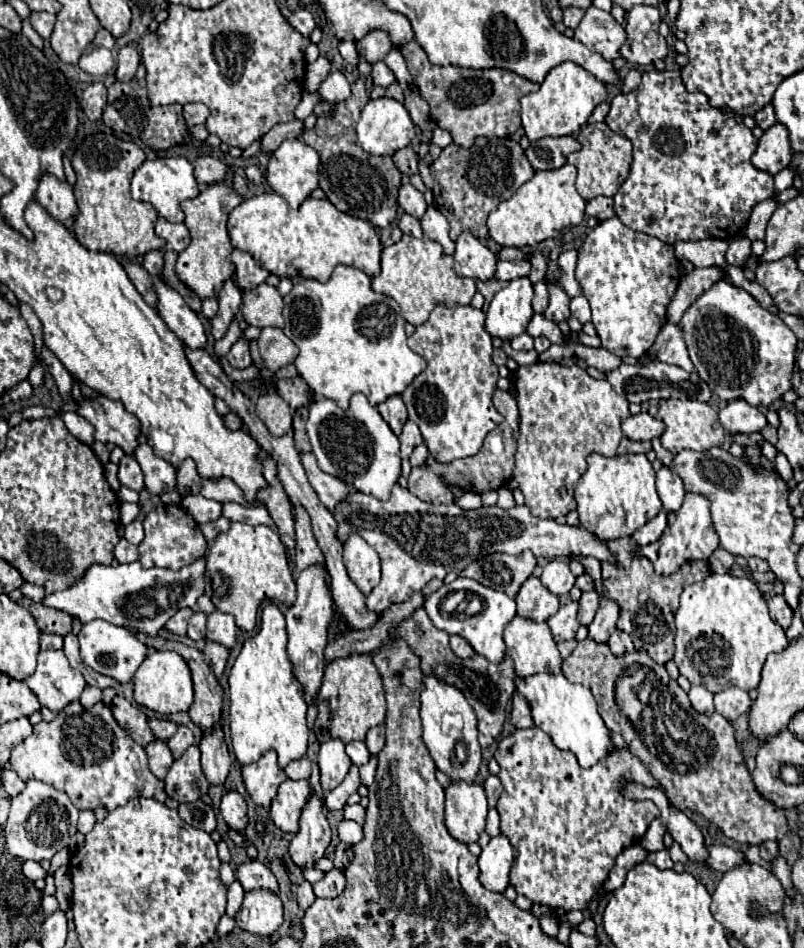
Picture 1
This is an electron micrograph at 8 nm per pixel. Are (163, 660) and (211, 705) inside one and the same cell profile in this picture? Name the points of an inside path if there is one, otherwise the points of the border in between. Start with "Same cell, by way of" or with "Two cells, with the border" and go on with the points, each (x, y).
Two cells, with the border (150, 650), (176, 651), (189, 666), (193, 680), (194, 701), (191, 707), (189, 707), (188, 712)

